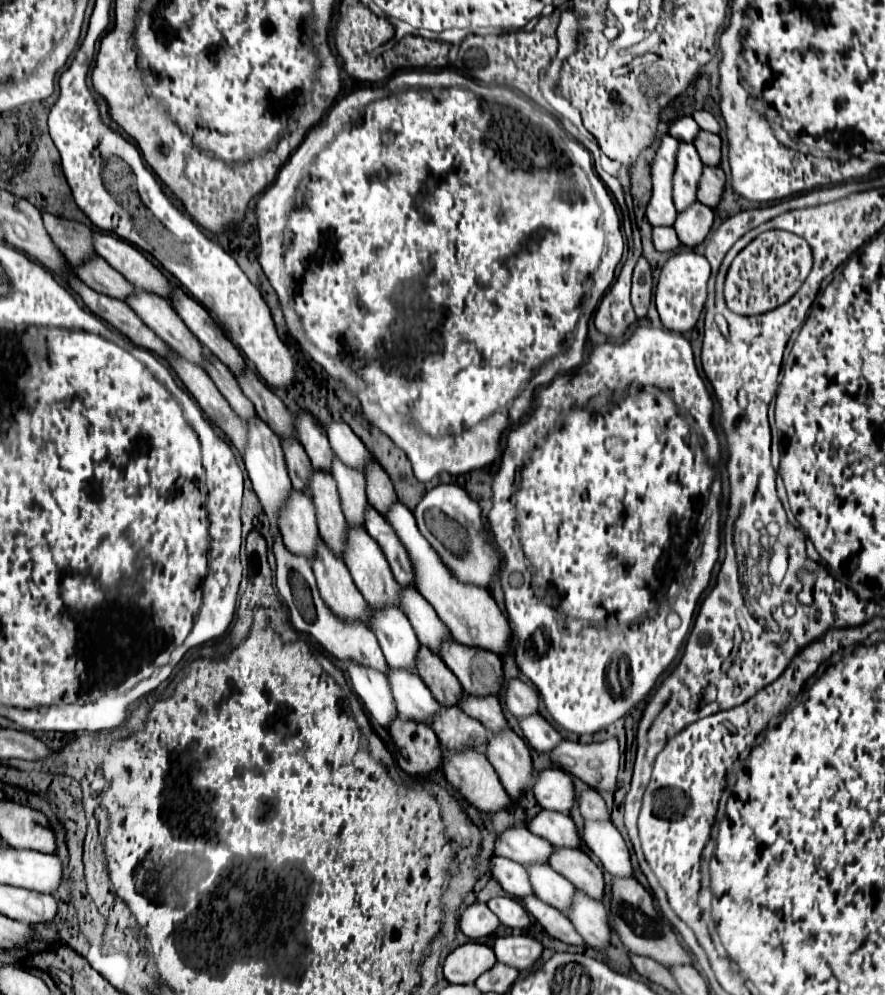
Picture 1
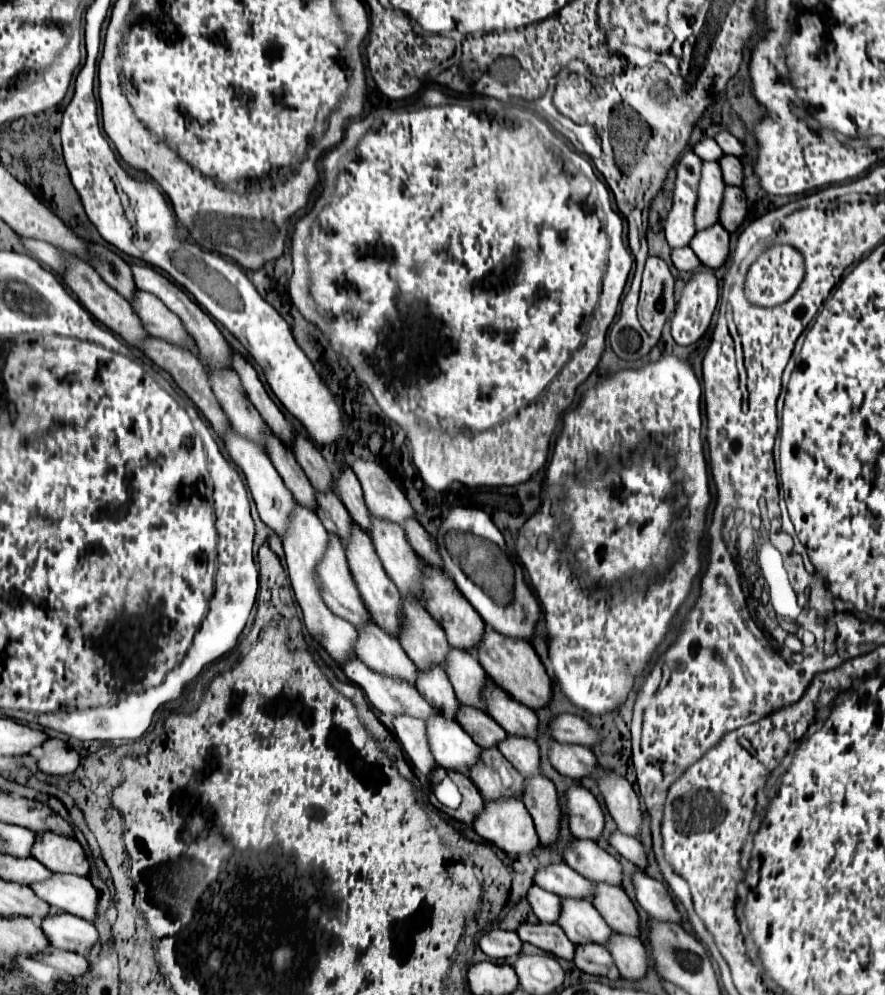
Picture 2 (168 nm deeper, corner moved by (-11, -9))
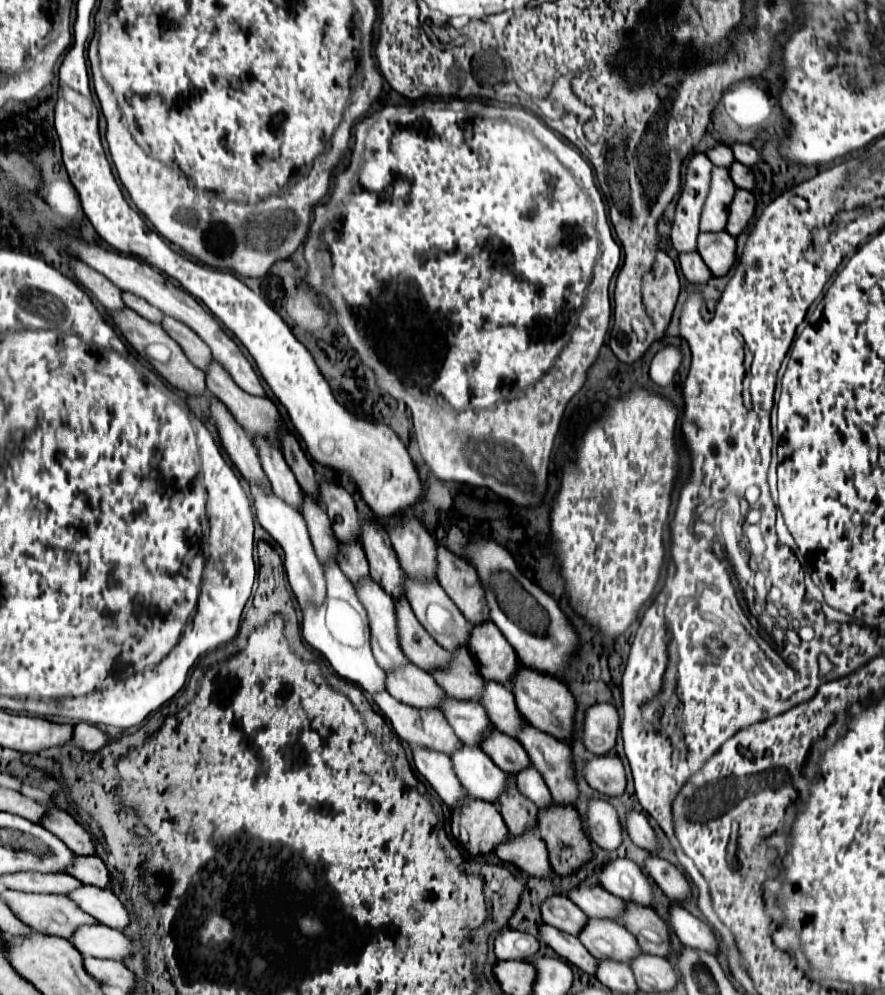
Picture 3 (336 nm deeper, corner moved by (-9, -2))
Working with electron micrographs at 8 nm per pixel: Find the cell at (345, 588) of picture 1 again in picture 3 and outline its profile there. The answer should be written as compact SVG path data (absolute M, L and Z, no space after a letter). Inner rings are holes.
M412 663L402 665L402 669L386 671L386 691L398 701L414 707L440 707L440 699L446 695L428 671Z

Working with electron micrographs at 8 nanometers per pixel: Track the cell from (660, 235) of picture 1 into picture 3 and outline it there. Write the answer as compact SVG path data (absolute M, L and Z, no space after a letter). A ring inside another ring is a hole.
M680 253L678 259L680 259L680 269L690 283L704 285L712 277L710 269L706 267L706 263L698 253Z

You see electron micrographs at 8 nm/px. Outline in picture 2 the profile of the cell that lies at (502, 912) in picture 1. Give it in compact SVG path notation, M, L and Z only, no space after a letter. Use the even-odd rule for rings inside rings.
M522 924L518 928L518 936L522 942L530 942L558 958L574 960L576 946L568 942L564 930L558 924Z

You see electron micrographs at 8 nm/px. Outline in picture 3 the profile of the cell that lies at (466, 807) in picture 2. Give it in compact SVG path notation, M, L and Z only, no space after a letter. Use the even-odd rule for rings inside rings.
M466 795L466 805L452 813L454 837L472 853L490 853L508 835L506 823L492 803Z

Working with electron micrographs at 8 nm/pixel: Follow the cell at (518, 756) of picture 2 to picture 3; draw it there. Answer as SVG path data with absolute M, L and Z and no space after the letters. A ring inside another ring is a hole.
M528 765L526 769L522 769L516 777L518 781L518 789L522 793L526 793L526 797L530 801L536 803L538 809L544 809L552 803L552 797L550 797L550 791L546 789L546 783L542 779L542 775L534 769L534 765Z

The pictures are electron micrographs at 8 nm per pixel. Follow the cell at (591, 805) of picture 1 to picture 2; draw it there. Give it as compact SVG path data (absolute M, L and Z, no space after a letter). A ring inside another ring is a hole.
M614 832L612 838L610 838L610 844L628 860L632 862L636 868L640 870L646 870L648 866L648 858L646 858L646 852L644 852L644 846L636 840L636 838L630 838L630 836L624 836L622 832Z

